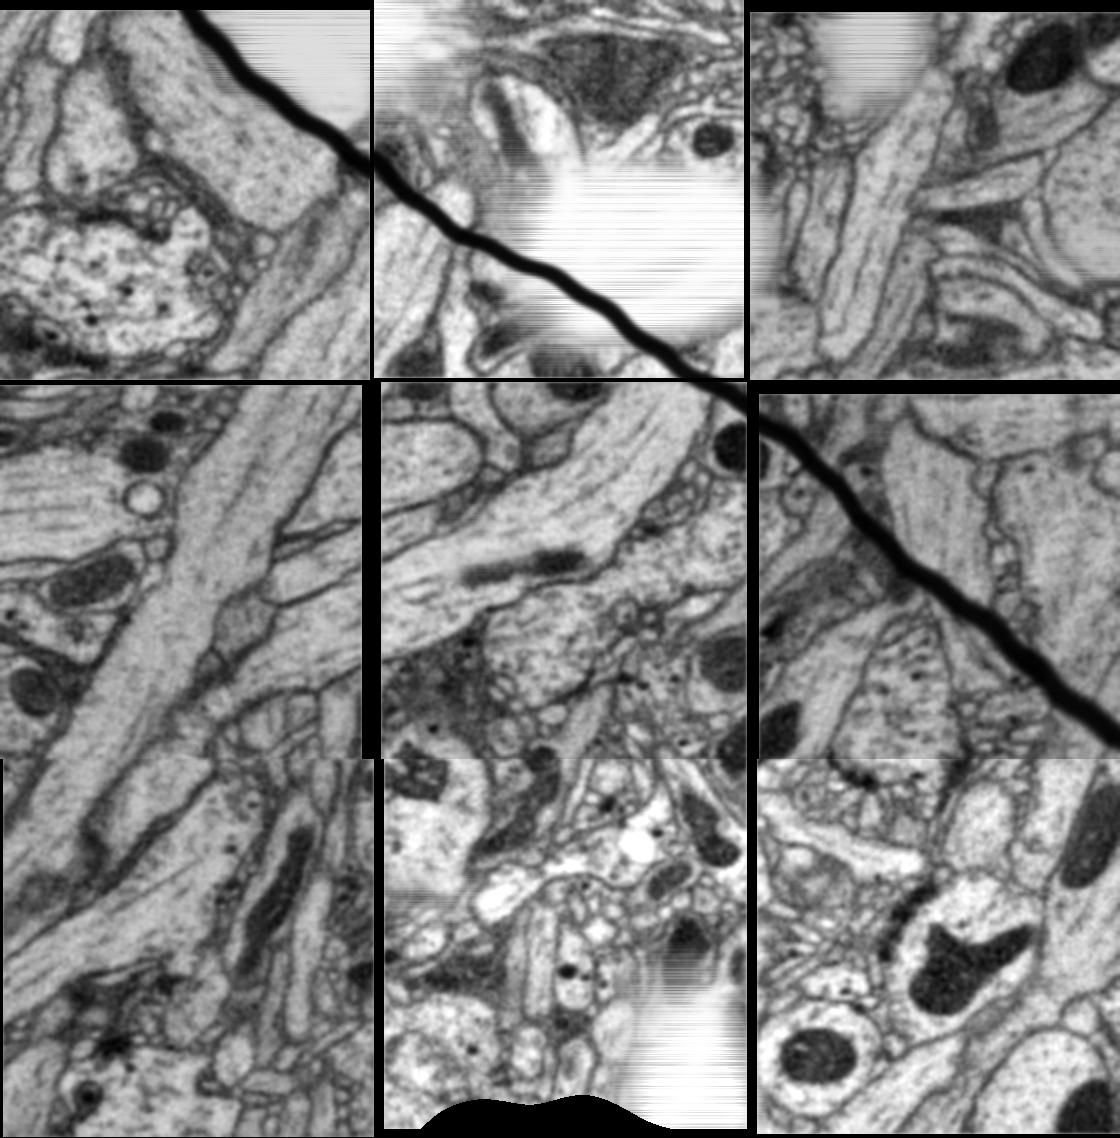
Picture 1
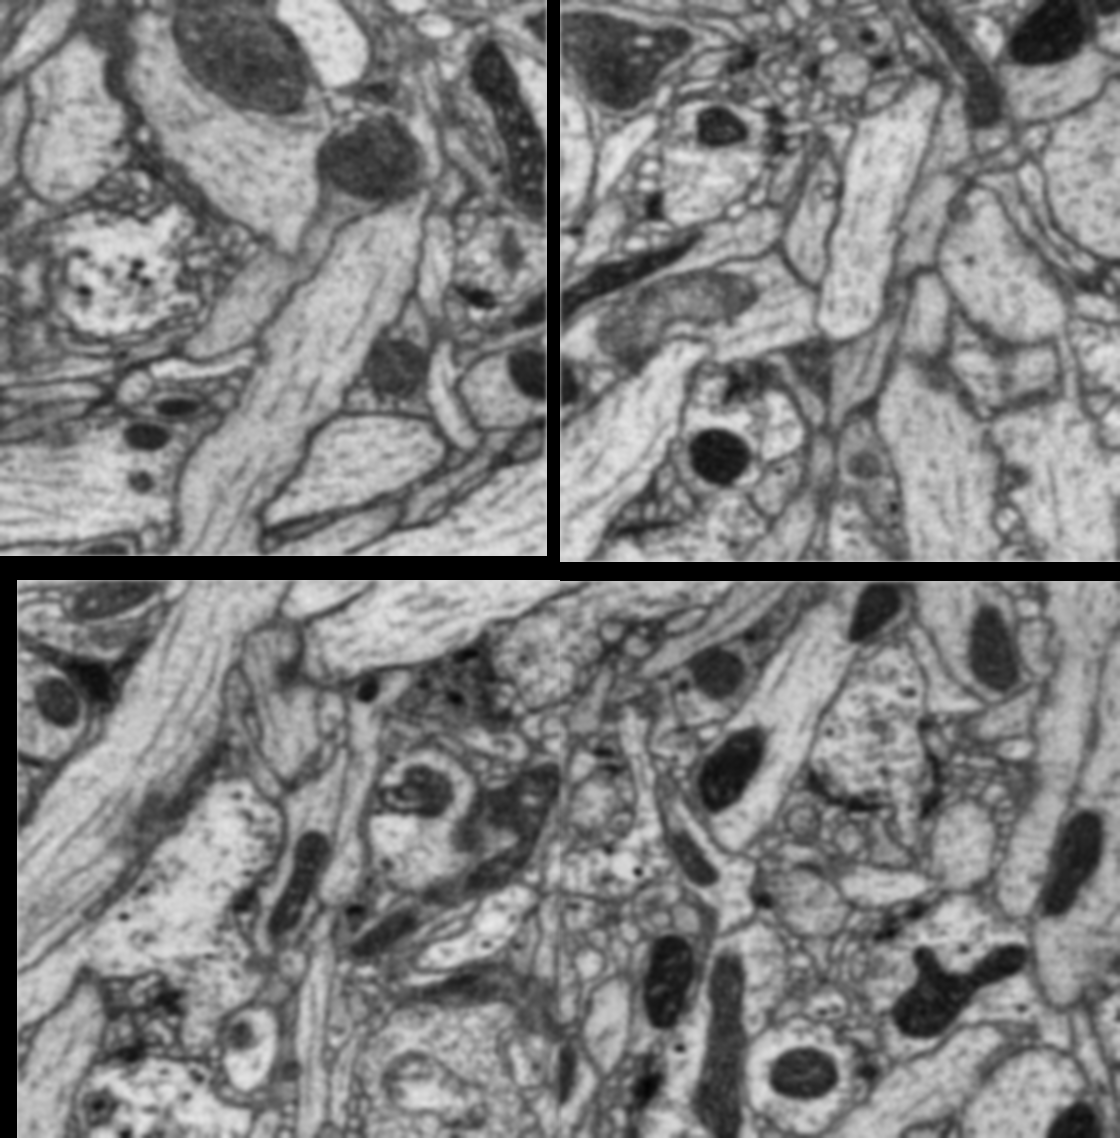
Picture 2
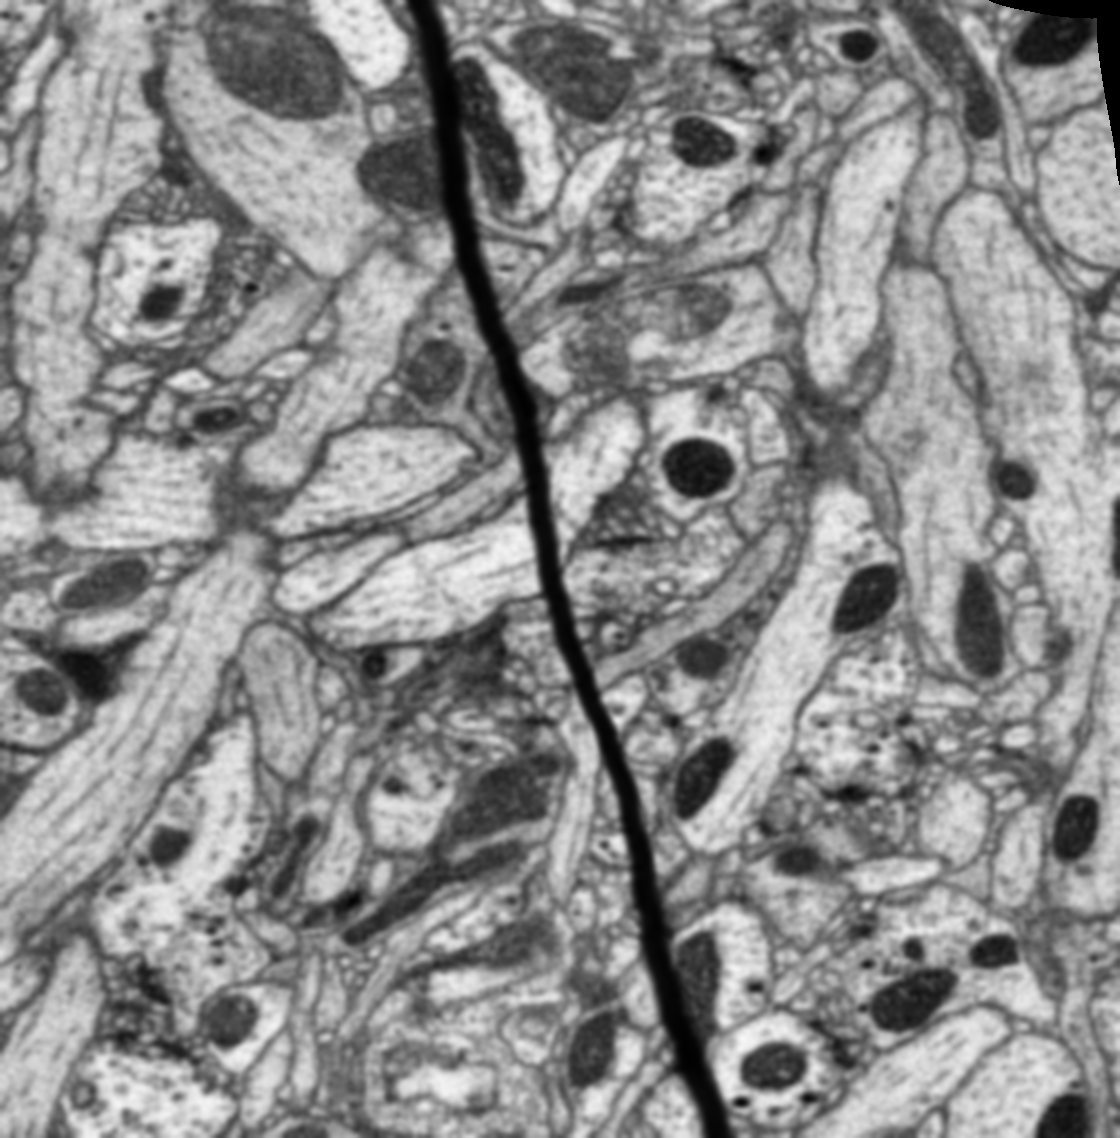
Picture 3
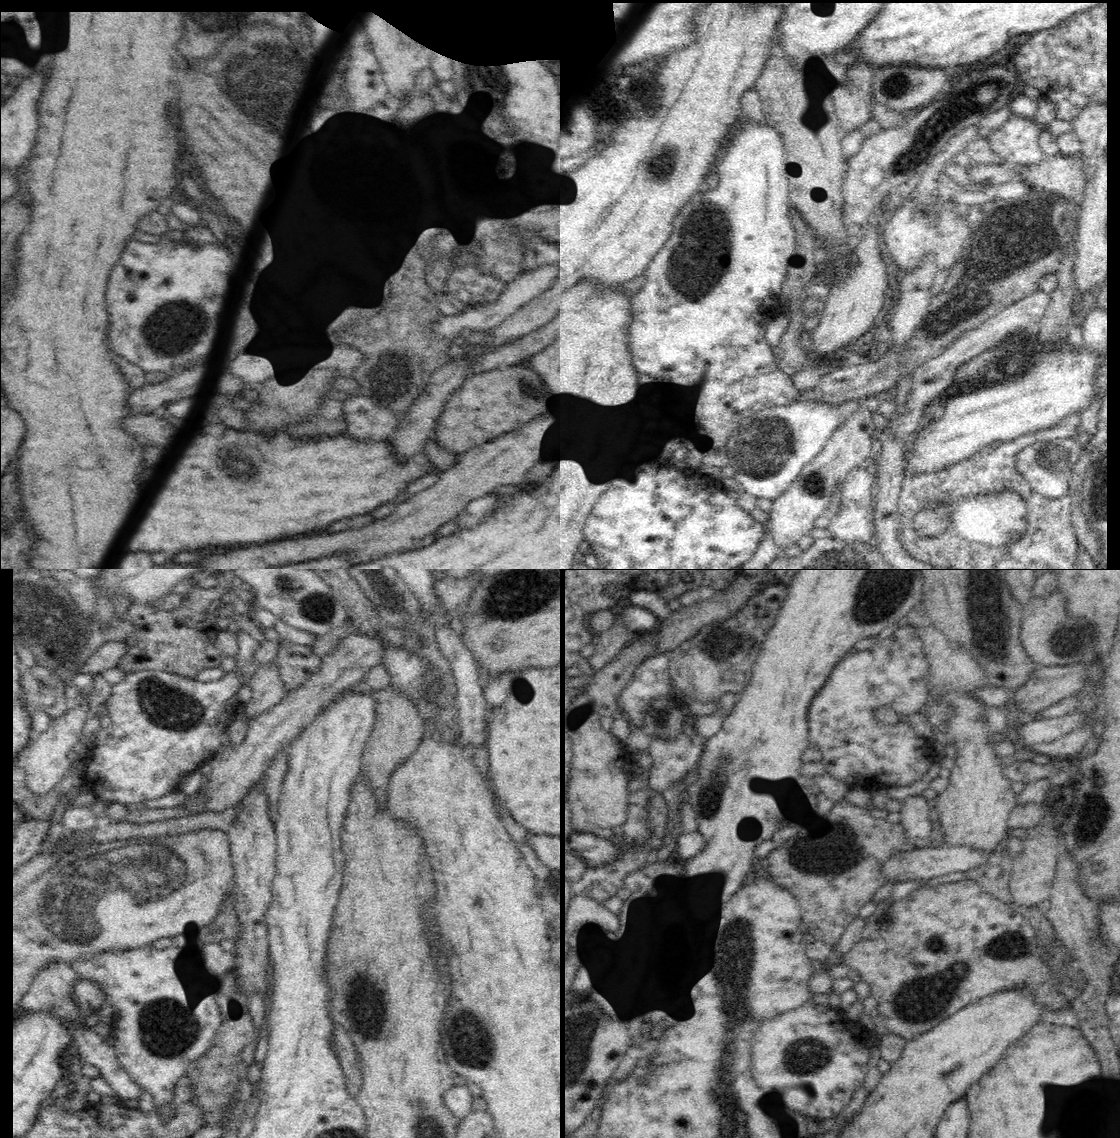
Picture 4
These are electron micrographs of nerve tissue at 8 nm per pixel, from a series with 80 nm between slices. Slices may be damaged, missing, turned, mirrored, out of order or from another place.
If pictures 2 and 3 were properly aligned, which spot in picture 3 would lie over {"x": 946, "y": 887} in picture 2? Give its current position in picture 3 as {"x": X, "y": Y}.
{"x": 932, "y": 880}

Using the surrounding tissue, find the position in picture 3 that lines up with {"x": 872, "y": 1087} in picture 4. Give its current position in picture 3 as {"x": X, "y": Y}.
{"x": 845, "y": 1093}

